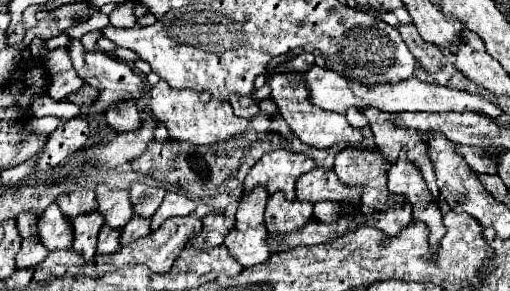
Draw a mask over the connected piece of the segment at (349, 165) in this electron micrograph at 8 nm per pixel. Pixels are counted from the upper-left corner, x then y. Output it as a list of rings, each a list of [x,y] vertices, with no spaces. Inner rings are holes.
[[[345,148],[335,156],[335,174],[337,178],[349,186],[349,182],[363,182],[363,198],[361,198],[361,214],[367,218],[367,226],[379,230],[385,238],[395,238],[399,232],[409,226],[411,218],[411,206],[403,202],[403,198],[395,198],[387,190],[387,168],[389,162],[377,152],[377,150],[361,150],[361,148]]]

